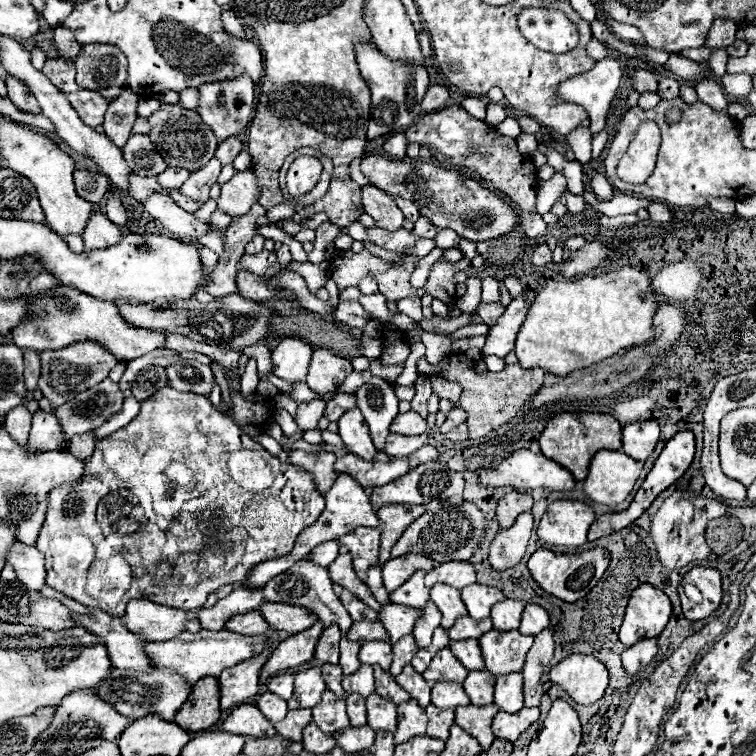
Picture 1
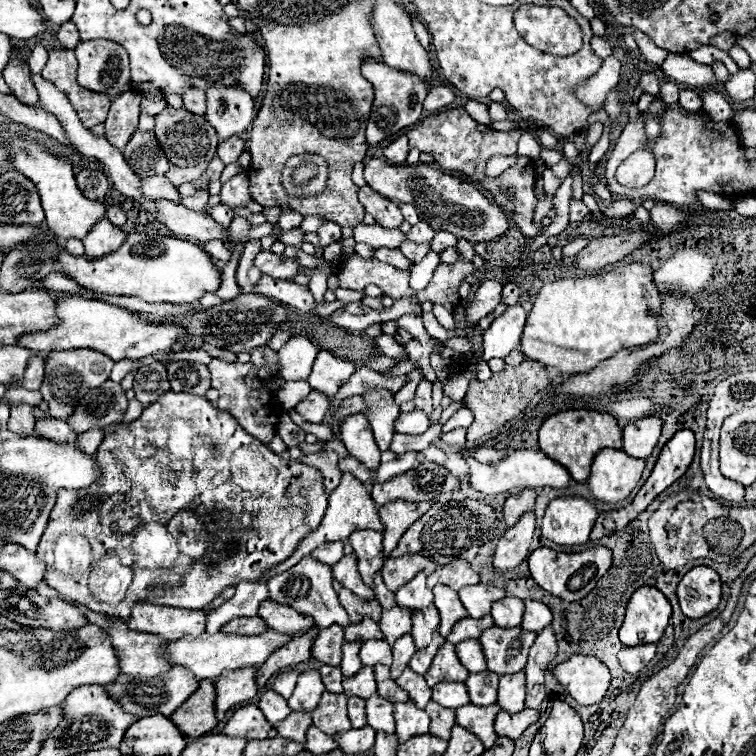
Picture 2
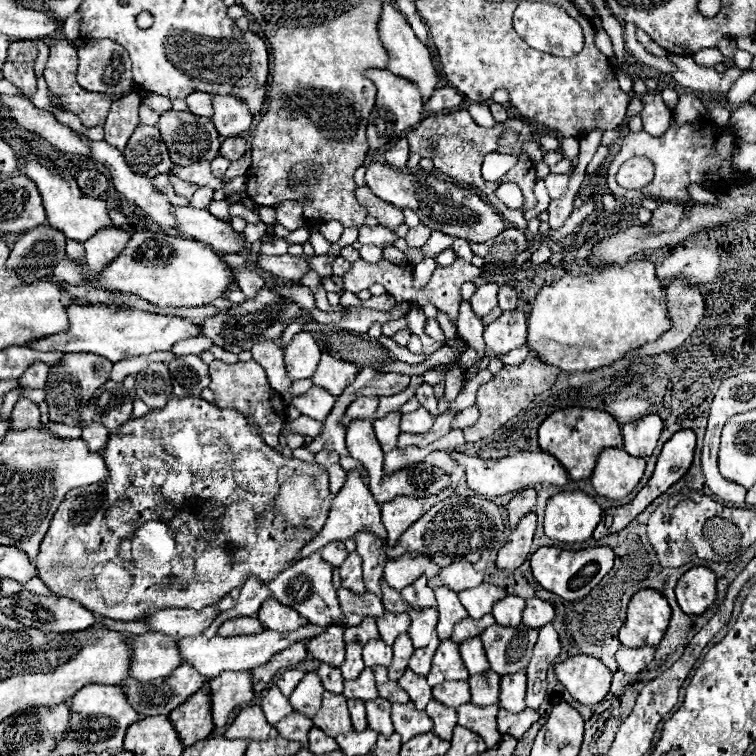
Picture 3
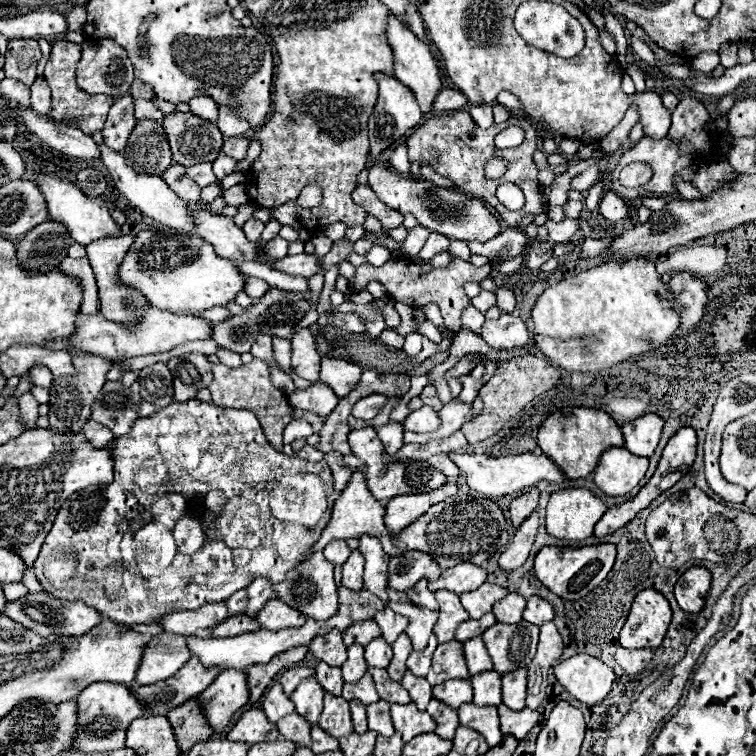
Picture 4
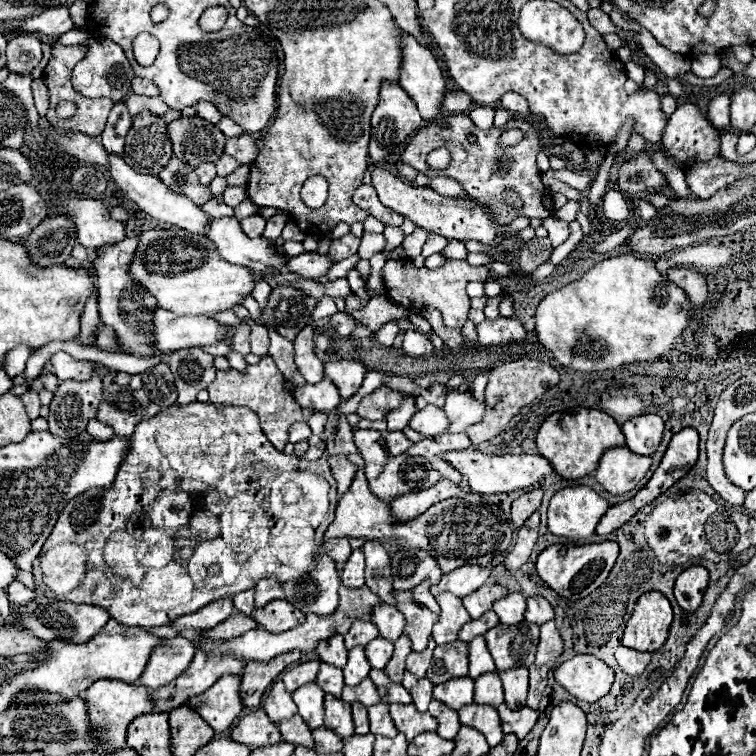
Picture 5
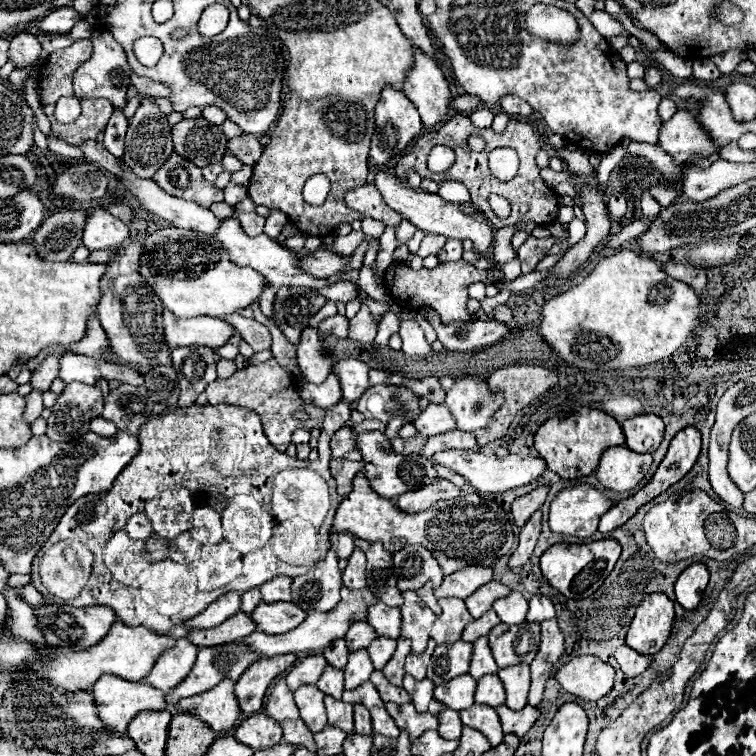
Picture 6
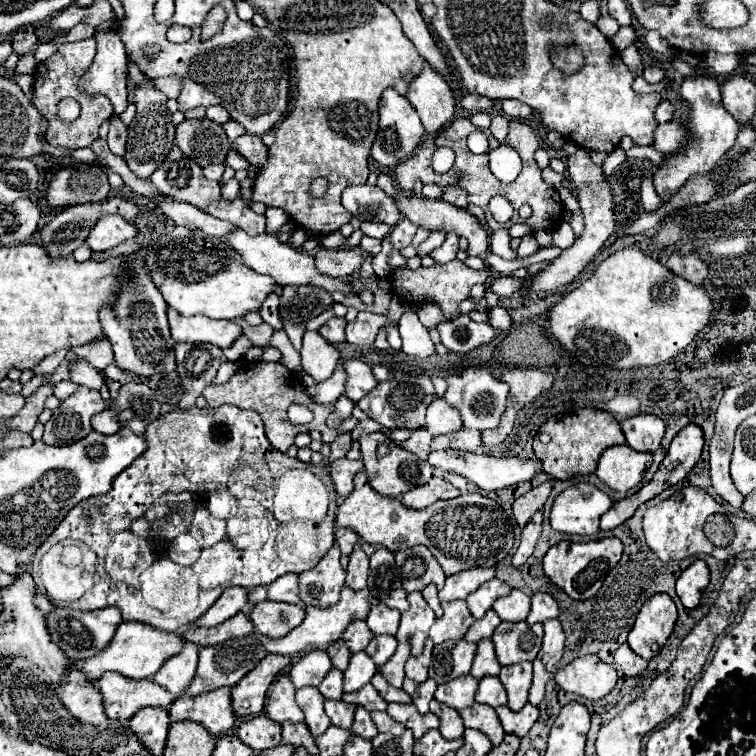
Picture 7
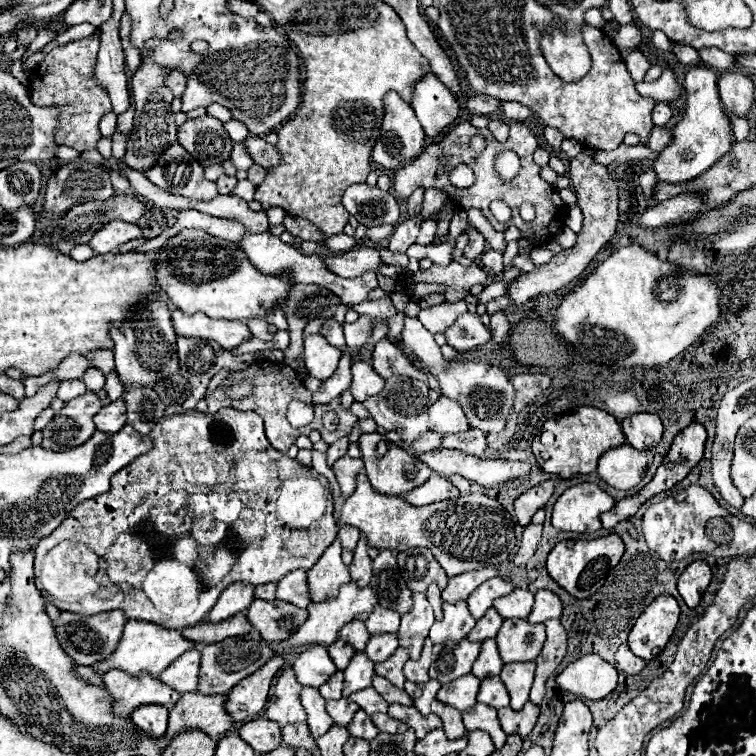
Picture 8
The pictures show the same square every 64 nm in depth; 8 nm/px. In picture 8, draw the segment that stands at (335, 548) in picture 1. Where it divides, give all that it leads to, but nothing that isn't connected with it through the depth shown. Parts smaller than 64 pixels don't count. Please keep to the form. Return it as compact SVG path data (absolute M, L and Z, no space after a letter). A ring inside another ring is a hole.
M346 524L340 526L340 530L338 530L338 540L342 542L342 548L354 550L358 538L360 538L360 530L358 530L358 528L352 528L352 526L346 526Z

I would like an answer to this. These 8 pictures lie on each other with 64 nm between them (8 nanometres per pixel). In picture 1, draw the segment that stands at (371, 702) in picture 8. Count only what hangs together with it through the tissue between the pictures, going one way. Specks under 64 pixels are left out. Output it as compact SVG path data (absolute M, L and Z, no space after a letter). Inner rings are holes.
M360 666L360 670L352 676L342 678L342 686L346 694L360 694L360 696L370 696L374 692L374 676L372 676L372 666Z

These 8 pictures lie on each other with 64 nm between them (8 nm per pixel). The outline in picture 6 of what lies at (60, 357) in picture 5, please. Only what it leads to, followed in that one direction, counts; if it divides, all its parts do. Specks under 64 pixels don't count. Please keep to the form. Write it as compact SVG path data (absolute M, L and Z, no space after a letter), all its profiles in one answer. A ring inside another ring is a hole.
M64 354L60 360L60 380L64 382L82 382L88 386L98 384L100 378L104 380L120 380L128 382L134 386L144 384L144 378L140 372L128 368L128 366L118 366L114 362L94 362L88 356L78 356L78 354Z

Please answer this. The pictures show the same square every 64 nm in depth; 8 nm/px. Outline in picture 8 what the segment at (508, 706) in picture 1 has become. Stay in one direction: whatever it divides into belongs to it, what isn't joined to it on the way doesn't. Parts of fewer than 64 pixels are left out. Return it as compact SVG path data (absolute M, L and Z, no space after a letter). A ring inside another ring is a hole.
M512 662L504 664L500 672L500 680L510 692L510 708L522 710L522 706L530 700L530 688L534 680L536 662Z

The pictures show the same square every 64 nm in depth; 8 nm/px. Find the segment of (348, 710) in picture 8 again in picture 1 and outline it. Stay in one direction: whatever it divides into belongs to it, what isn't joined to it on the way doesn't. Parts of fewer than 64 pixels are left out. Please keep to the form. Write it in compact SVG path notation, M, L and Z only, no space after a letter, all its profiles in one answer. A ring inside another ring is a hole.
M326 690L322 694L320 704L312 708L312 716L314 716L314 724L326 734L334 734L336 730L350 728L350 722L346 716L346 700L338 698L330 690Z

